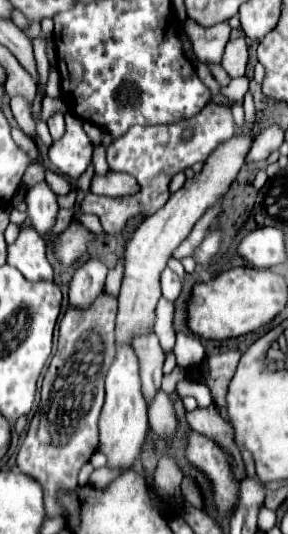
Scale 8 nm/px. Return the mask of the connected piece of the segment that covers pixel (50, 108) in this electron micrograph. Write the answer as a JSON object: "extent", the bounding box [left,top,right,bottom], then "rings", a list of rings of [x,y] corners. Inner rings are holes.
{"extent":[40,96,67,122],"rings":[[[46,96],[43,100],[42,111],[40,114],[41,120],[46,122],[57,111],[62,112],[63,114],[67,112],[67,107],[62,99]]]}

